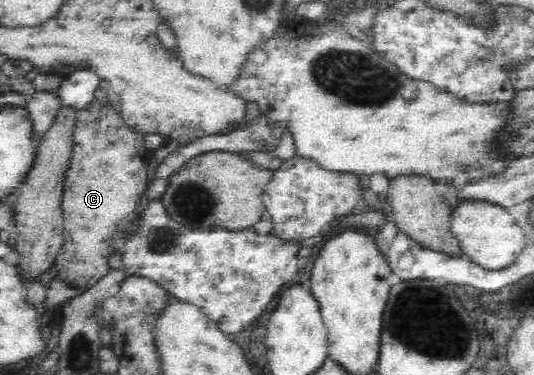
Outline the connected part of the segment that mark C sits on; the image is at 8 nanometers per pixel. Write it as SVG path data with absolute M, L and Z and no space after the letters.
M94 98L75 113L71 132L71 155L63 178L63 245L57 255L55 267L63 284L75 290L88 290L110 272L108 262L112 255L112 249L109 248L112 235L120 220L131 216L140 204L140 198L148 186L148 166L153 151L144 145L148 136L129 127L112 108L108 99L100 101Z

